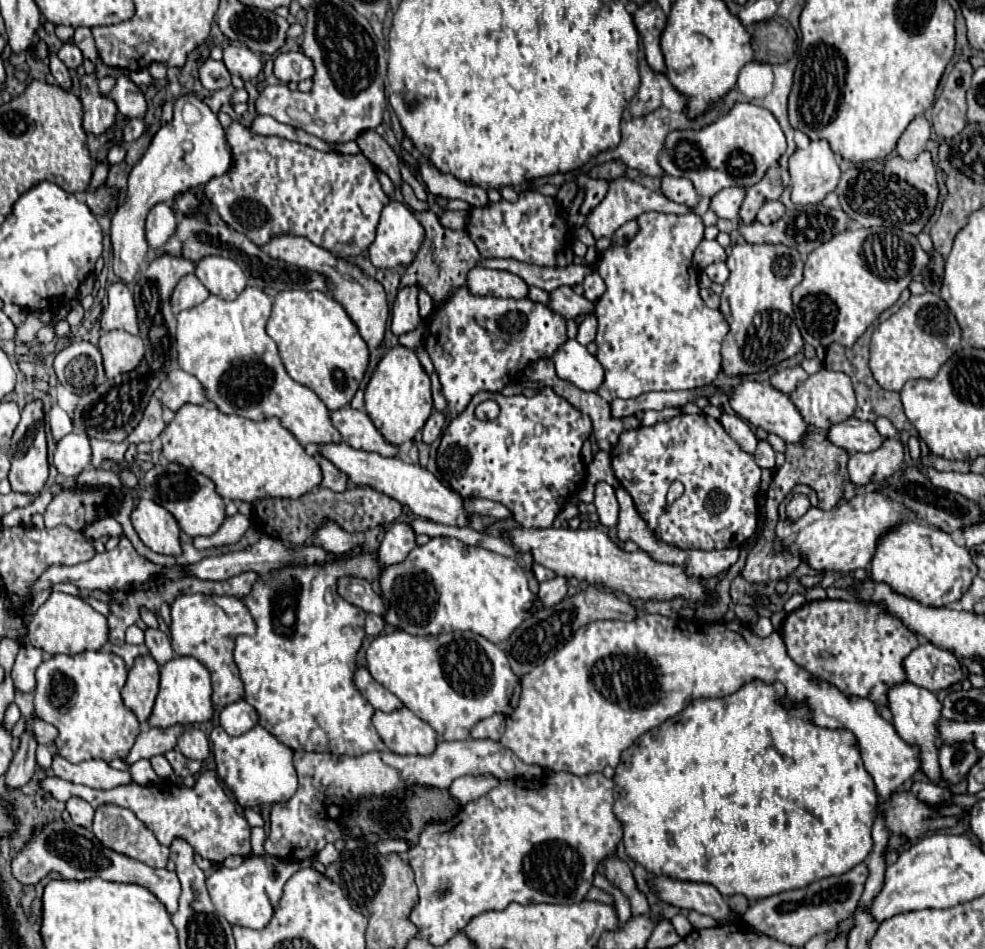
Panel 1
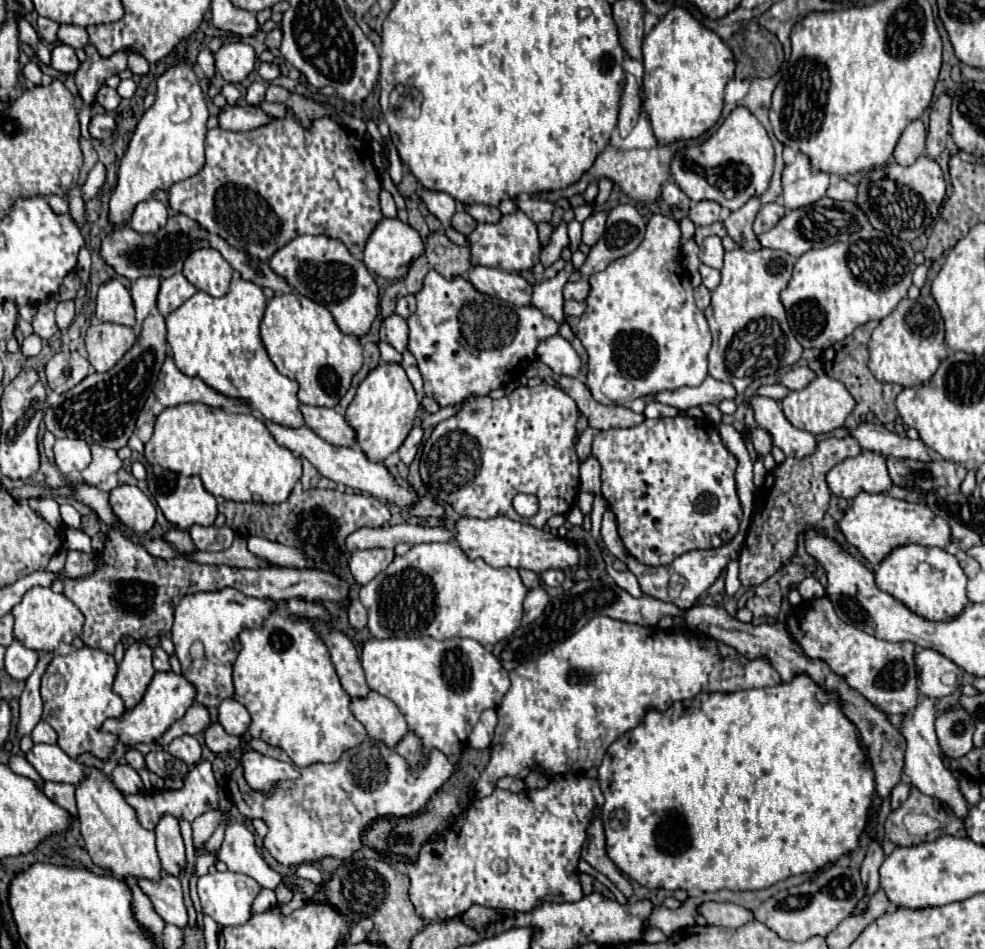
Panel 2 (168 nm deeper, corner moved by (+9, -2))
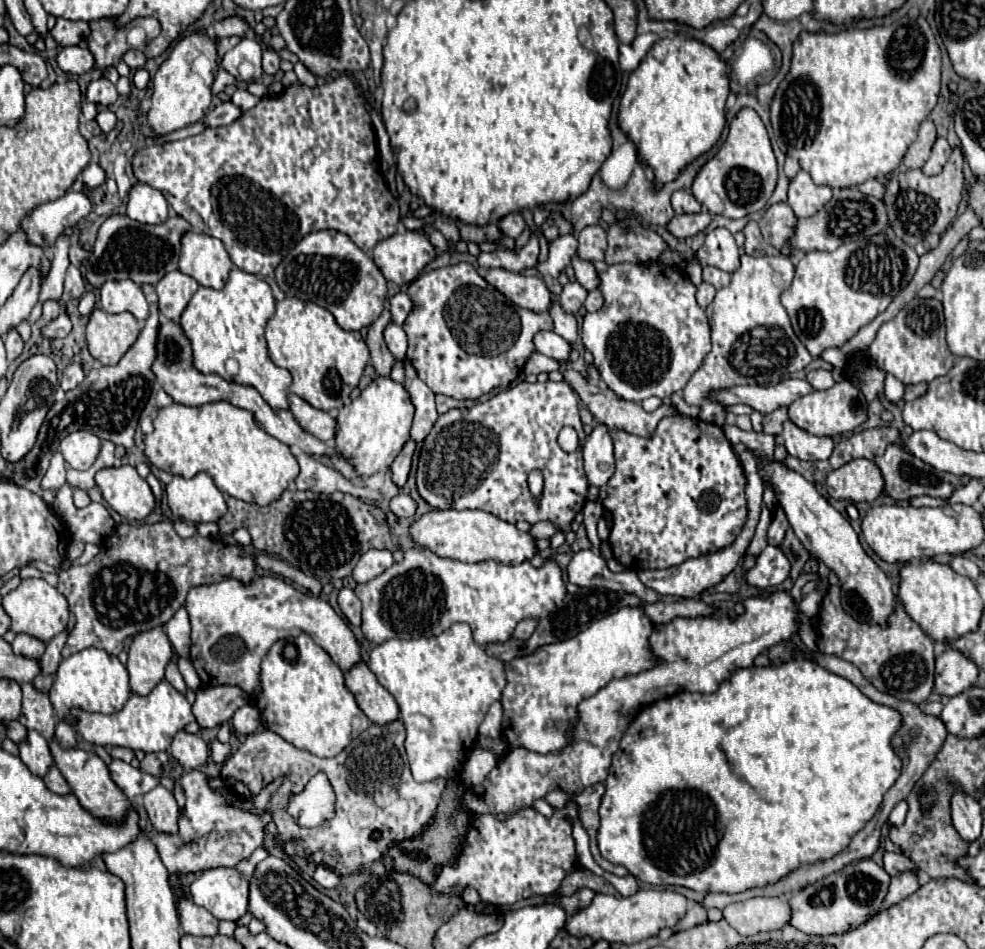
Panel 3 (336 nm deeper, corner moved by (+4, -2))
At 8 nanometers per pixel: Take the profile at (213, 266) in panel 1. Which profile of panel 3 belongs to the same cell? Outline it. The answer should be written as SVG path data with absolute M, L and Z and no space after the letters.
M186 231L186 235L182 235L178 269L194 277L200 285L222 289L232 267L234 265L220 239L196 231Z

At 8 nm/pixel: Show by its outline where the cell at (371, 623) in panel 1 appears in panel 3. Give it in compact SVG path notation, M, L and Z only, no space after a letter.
M342 589L340 593L338 593L338 607L340 607L340 611L344 613L344 617L352 623L352 625L360 625L360 609L362 609L362 603L360 603L360 599L354 595L354 591L352 589Z

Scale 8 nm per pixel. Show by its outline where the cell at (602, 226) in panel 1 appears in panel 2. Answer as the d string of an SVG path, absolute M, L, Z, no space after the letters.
M595 211L591 217L583 221L583 243L593 247L597 239L605 231L605 221L607 221L607 211Z

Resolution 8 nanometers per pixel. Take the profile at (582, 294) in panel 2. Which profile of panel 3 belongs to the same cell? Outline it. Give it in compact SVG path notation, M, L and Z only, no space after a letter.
M572 281L572 283L564 285L564 289L562 289L562 293L560 293L558 299L560 299L560 305L562 305L562 309L566 313L576 315L582 309L582 303L584 303L586 295L588 295L588 291L580 283Z

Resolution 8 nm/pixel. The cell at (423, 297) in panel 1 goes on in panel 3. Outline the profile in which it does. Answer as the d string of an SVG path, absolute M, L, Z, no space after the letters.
M396 293L394 297L390 297L390 315L396 325L402 325L410 311L412 311L412 301L406 293Z

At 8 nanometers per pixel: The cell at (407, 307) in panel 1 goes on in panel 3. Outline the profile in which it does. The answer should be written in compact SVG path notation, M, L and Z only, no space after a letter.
M388 323L386 331L384 331L384 341L386 341L390 353L398 361L404 361L404 355L406 355L406 333L404 333L404 329L396 323Z

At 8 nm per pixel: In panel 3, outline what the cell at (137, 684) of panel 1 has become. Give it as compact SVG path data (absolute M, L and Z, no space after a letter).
M164 627L138 633L130 643L126 663L132 691L138 695L148 695L164 679L164 669L172 655L172 643Z

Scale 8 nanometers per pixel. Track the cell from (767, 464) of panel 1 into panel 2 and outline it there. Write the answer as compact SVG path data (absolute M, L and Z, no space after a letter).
M753 429L753 433L751 433L751 441L753 441L755 451L757 451L761 457L765 457L765 455L771 453L773 443L771 443L771 437L769 437L765 431L761 431L761 429Z

